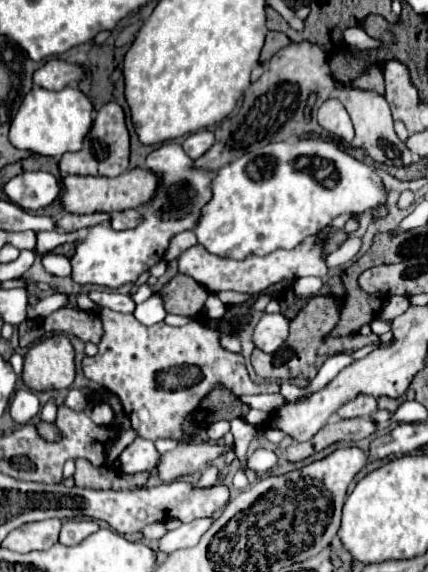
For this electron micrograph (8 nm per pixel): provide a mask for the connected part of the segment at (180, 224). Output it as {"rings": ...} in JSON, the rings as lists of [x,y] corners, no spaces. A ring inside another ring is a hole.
{"rings":[[[163,143],[161,147],[153,149],[147,155],[145,167],[161,177],[157,195],[143,209],[145,221],[129,231],[113,231],[109,223],[103,223],[93,227],[87,239],[77,241],[75,255],[71,257],[71,267],[73,267],[71,277],[77,283],[81,285],[93,283],[103,287],[119,287],[119,285],[135,283],[143,271],[147,271],[157,261],[161,261],[169,245],[169,239],[175,233],[195,227],[199,219],[199,211],[209,201],[211,195],[209,179],[213,179],[213,173],[193,169],[193,161],[187,157],[187,153],[179,143]]]}

